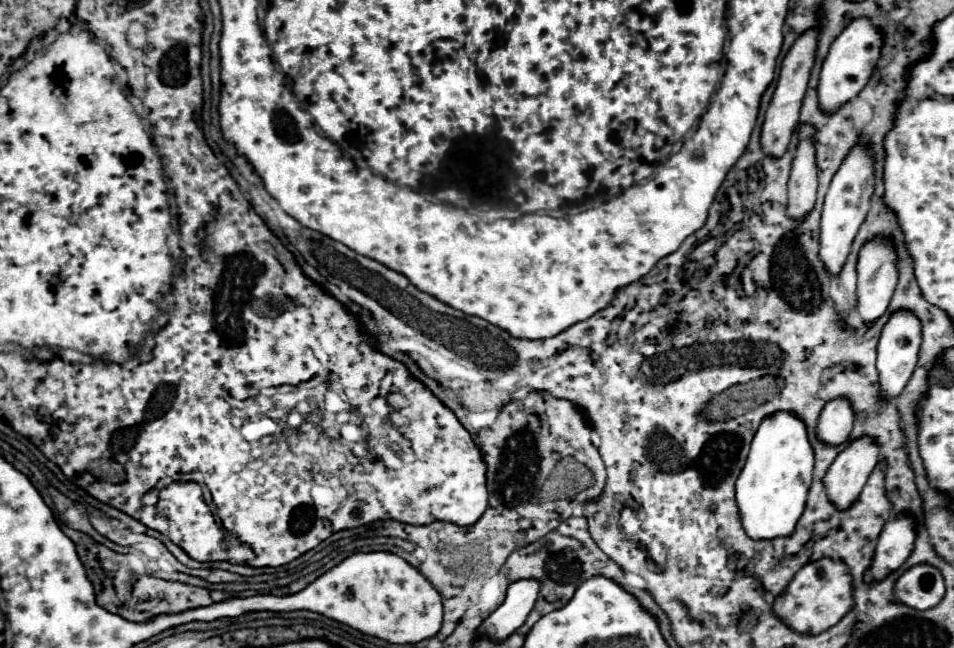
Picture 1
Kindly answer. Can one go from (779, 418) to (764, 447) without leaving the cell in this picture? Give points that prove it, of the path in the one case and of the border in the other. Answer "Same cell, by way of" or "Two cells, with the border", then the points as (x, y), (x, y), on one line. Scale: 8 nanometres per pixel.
Same cell, by way of (778, 433)

